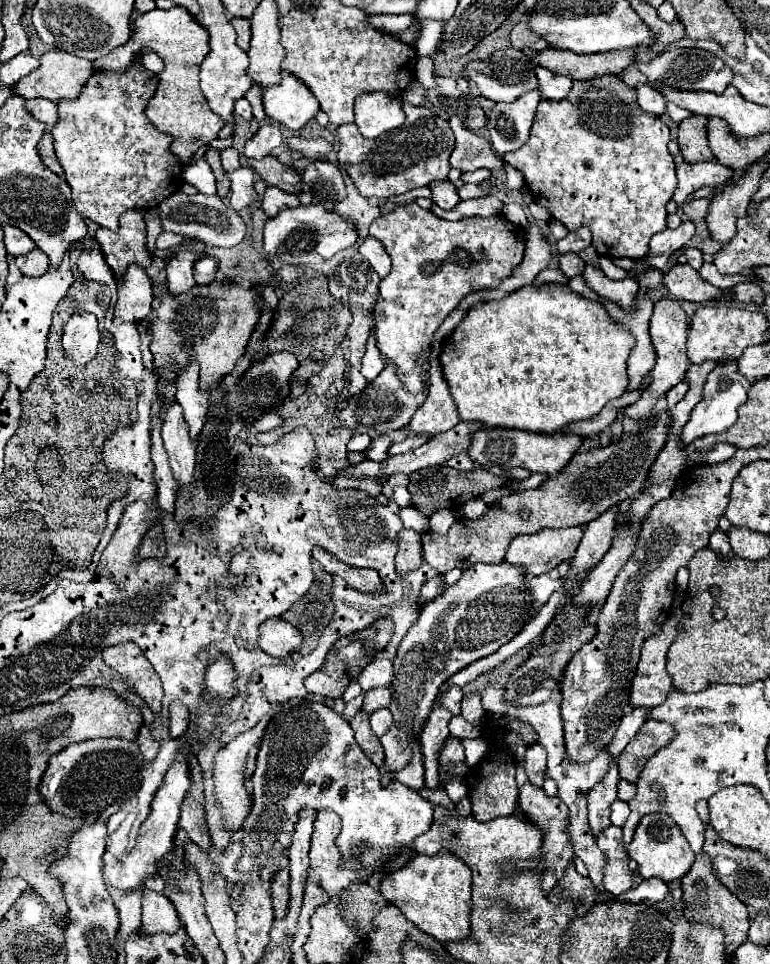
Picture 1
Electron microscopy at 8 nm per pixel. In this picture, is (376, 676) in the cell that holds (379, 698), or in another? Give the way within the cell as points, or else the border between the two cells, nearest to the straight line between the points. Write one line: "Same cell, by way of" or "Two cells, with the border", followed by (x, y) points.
Two cells, with the border (366, 693), (369, 690), (375, 688), (390, 688)

